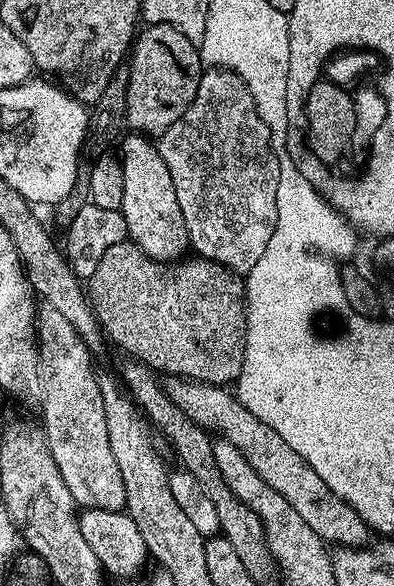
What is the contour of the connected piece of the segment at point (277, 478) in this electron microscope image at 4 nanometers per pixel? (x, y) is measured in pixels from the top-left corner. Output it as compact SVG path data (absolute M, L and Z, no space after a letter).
M173 376L167 377L164 385L167 396L178 405L180 412L184 412L184 416L188 416L188 420L207 432L218 433L219 439L236 444L236 448L244 452L244 460L248 460L248 464L256 468L256 473L270 487L276 488L276 492L280 492L292 508L296 508L304 524L308 524L308 528L312 528L312 532L316 532L323 542L335 542L333 545L338 548L361 548L371 541L372 531L364 520L360 520L358 513L347 502L340 500L340 496L336 496L336 492L332 492L332 488L328 488L316 472L312 472L304 456L296 456L296 452L292 452L292 448L288 448L288 444L284 444L272 428L244 408L227 387Z

